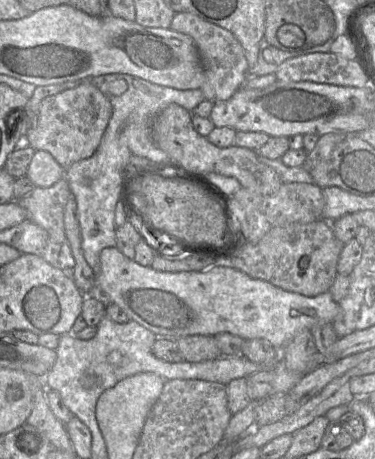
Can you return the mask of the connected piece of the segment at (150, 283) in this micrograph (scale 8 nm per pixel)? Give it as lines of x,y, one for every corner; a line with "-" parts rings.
117,247
104,248
100,253
100,270
96,274
95,285
92,291
86,296
93,296
97,299
103,299
105,301
115,303
118,305
125,313
128,315
130,320
133,320
143,327
147,328
153,332
157,337
177,339
179,337
189,336
189,335
209,335
216,336
220,333
230,333
237,335
244,340
260,338
267,340
271,343
273,347
283,348
290,343
293,338
302,330
311,329
314,325
318,323
333,323
337,316
341,313
341,308
339,303
334,301
332,295
329,291
321,293
317,296
307,297
299,293
290,292
283,290
273,284
261,280
255,279
247,275
246,273
229,267
223,263
216,264
204,271
183,271
183,272
162,272
156,271
151,266
146,267
139,265
134,260
127,258
123,255

